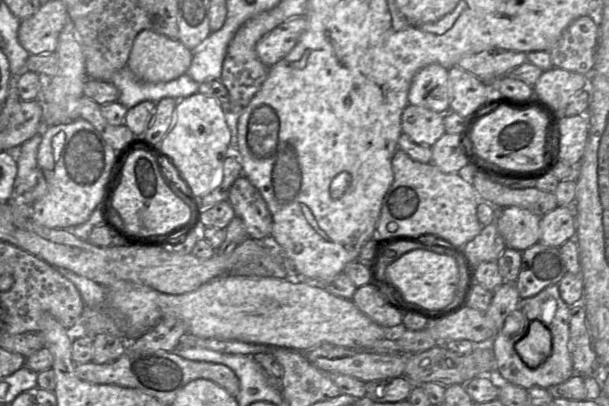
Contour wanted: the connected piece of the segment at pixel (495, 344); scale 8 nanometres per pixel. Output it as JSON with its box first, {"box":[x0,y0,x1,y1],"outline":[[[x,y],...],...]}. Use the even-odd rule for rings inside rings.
{"box":[490,284,575,389],"outline":[[[558,284],[546,287],[533,297],[521,298],[517,308],[506,317],[502,328],[490,341],[490,346],[497,361],[496,379],[499,382],[509,382],[525,389],[532,387],[547,389],[552,385],[563,383],[575,375],[569,352],[570,308],[562,300]],[[534,320],[542,322],[550,330],[552,352],[541,365],[530,368],[516,352],[515,344],[524,336],[530,323]]]}

